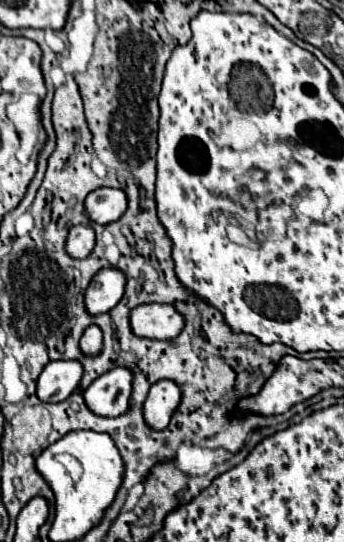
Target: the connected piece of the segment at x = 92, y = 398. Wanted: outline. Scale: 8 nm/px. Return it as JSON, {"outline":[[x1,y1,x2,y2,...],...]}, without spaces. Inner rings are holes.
{"outline":[[115,367,95,379,83,393,87,407,95,415,119,417,129,409,133,373,131,369]]}

